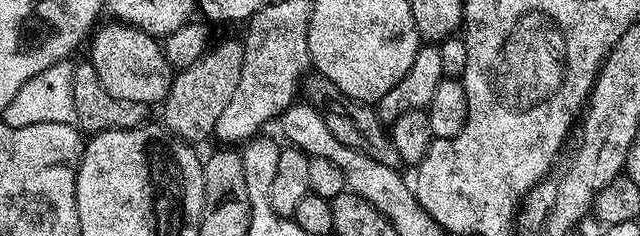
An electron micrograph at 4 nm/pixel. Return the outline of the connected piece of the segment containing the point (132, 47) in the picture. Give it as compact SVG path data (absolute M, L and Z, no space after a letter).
M103 23L88 40L88 63L96 70L100 86L104 86L104 90L108 90L112 98L125 98L127 102L140 102L147 106L161 105L170 93L170 83L175 77L163 47L144 30L133 28L130 24L113 23Z

